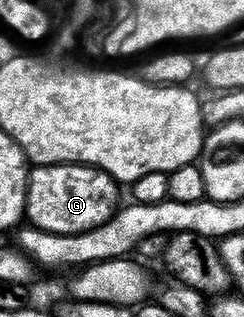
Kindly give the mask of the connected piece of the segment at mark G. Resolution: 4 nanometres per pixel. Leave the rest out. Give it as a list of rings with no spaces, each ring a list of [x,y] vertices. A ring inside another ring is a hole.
[[[41,165],[31,170],[28,179],[26,217],[35,228],[54,235],[94,231],[118,212],[120,189],[109,173],[91,165]]]

